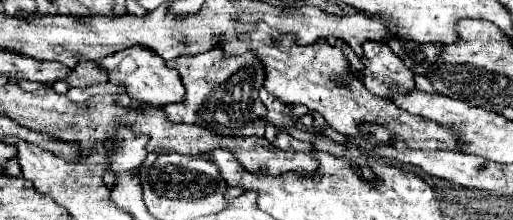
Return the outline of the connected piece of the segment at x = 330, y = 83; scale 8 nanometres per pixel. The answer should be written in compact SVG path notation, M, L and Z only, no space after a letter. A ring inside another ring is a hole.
M265 27L255 29L255 33L249 33L249 37L225 37L225 41L221 41L221 45L217 45L217 49L221 49L225 53L225 57L235 57L241 53L251 51L257 61L261 61L261 65L265 65L265 89L277 97L283 103L301 103L311 111L319 111L323 115L323 119L339 133L349 135L349 137L359 137L359 121L377 121L379 125L391 129L393 133L401 135L401 131L405 129L405 143L409 139L413 139L413 145L409 147L425 147L425 149L451 149L451 151L459 151L457 143L453 141L451 131L445 131L445 127L421 119L421 117L409 117L407 113L399 111L393 103L389 103L387 99L372 94L363 85L363 81L359 81L355 77L355 73L351 73L349 69L349 61L345 59L343 51L339 51L337 47L331 47L325 39L317 39L311 45L297 45L293 41L291 35L279 35L277 31ZM337 81L349 81L349 89L339 89L335 83Z

